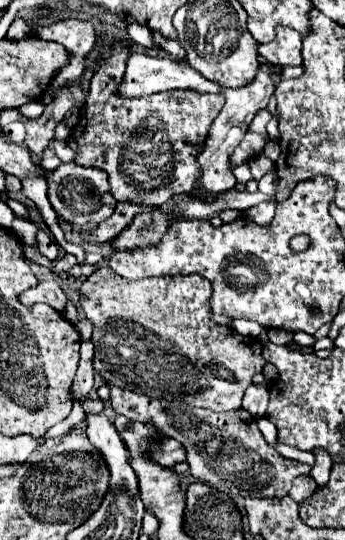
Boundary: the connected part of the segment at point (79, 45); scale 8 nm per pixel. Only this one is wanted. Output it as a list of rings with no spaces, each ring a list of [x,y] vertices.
[[[68,18],[60,20],[50,26],[42,26],[36,30],[36,36],[42,40],[54,40],[62,44],[68,50],[68,64],[58,70],[54,76],[50,90],[56,92],[62,86],[68,86],[68,82],[78,80],[84,70],[86,70],[86,56],[94,48],[96,32],[90,20],[78,20],[78,18]]]

